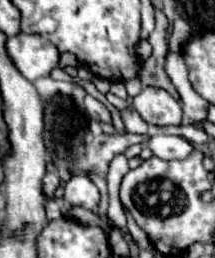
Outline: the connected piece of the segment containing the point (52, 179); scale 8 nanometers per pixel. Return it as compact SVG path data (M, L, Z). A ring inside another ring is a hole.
M48 172L48 174L44 176L44 194L46 194L50 200L54 198L54 192L56 192L58 186L60 186L60 178L58 178L58 174Z

